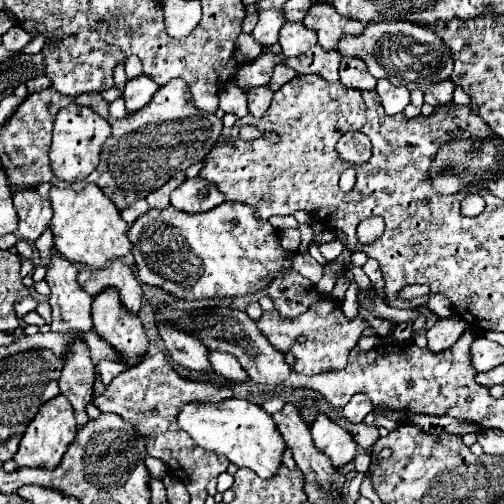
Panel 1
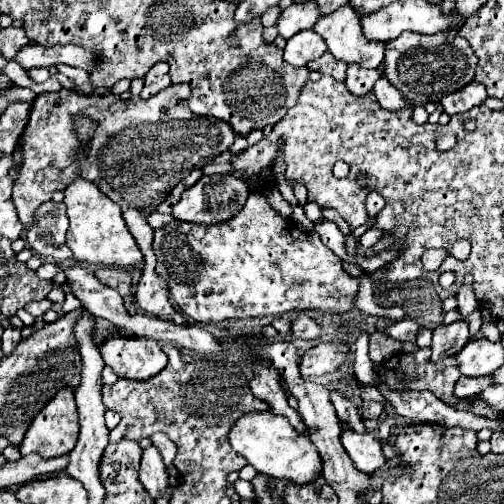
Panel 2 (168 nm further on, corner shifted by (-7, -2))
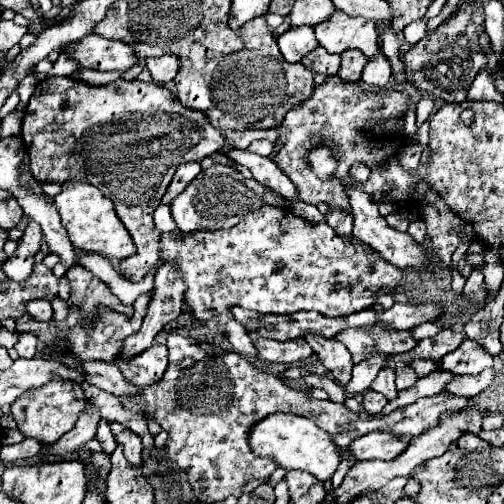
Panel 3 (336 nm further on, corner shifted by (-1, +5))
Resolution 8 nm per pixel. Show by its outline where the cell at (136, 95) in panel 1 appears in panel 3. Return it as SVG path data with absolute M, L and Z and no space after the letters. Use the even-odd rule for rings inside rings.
M165 54L159 58L147 58L145 66L157 82L167 82L167 80L173 80L179 72L179 58L175 54Z

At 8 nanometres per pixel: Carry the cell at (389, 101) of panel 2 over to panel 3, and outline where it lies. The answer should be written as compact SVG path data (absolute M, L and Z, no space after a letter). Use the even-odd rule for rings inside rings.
M379 50L375 56L369 58L365 70L363 70L363 82L373 88L385 88L391 78L391 66L385 54Z

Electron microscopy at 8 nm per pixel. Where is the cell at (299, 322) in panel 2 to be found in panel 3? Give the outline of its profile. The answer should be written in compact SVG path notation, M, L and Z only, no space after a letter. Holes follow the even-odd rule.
M307 334L305 340L313 348L313 352L319 356L319 362L329 371L329 374L341 386L345 386L351 380L351 368L353 368L351 354L347 352L347 348L333 338L329 340L329 338L323 338L317 334Z

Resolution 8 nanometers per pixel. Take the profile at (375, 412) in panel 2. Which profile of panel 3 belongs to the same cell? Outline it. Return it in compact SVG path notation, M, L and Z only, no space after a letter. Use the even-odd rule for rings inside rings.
M367 390L365 394L363 394L363 408L369 412L369 414L373 414L373 416L377 416L377 414L381 414L381 410L385 408L385 404L387 404L389 400L383 396L383 394L379 394L379 392L373 392L373 390Z

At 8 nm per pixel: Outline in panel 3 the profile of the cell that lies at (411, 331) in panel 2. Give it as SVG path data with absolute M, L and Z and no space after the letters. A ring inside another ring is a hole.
M427 322L427 324L421 324L421 326L413 328L411 332L413 332L413 336L415 336L417 340L421 340L421 338L429 338L429 336L435 336L439 330L443 330L443 326L441 326L441 324L435 324L435 322Z

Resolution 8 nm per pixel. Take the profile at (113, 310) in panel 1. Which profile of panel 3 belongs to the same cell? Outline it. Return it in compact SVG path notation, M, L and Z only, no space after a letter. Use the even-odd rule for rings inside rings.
M153 344L153 348L141 352L141 356L135 356L129 362L117 362L121 374L135 386L147 388L155 382L159 382L165 374L165 368L169 364L167 360L167 348Z

